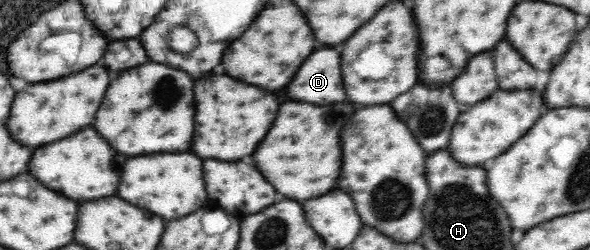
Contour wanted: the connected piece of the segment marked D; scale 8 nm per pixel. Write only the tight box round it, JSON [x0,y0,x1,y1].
[287,49,345,107]

